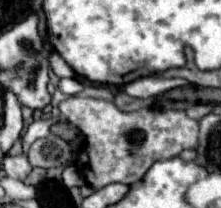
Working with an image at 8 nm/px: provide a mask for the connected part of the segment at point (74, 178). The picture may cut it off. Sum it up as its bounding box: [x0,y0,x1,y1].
[62,166,86,188]

